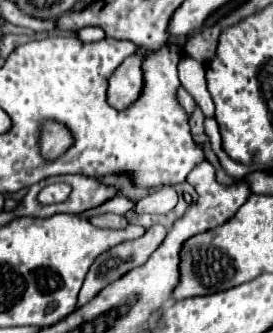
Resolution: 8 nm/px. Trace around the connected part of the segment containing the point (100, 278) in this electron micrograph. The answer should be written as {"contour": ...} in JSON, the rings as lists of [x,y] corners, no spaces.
{"contour":[[[153,225],[145,231],[143,237],[121,243],[119,247],[113,247],[111,251],[103,253],[99,259],[95,259],[95,263],[91,265],[91,269],[85,277],[85,283],[79,291],[79,301],[77,301],[75,309],[87,305],[107,285],[111,285],[113,281],[123,277],[127,271],[143,265],[149,259],[149,255],[159,247],[159,243],[165,239],[165,235],[167,235],[167,229],[163,225]]]}

